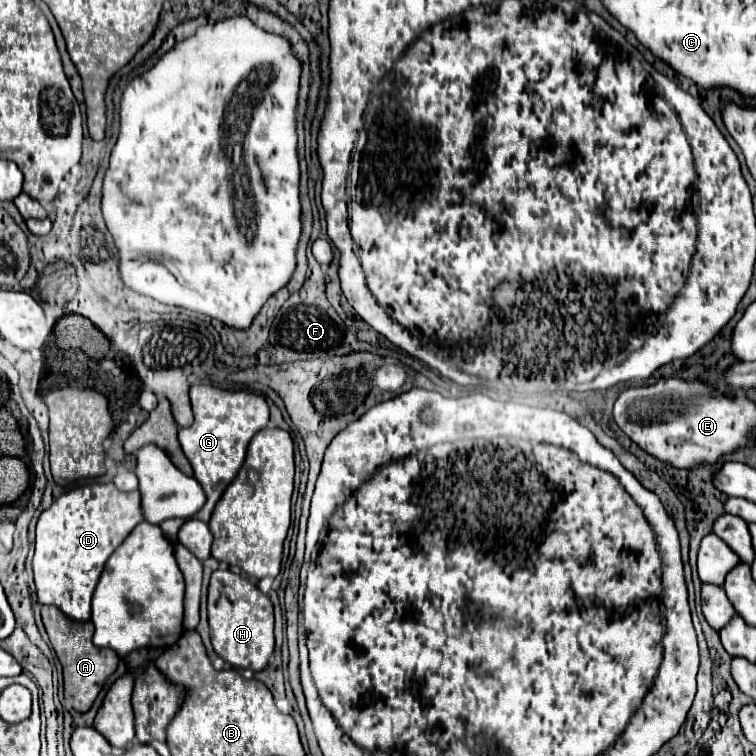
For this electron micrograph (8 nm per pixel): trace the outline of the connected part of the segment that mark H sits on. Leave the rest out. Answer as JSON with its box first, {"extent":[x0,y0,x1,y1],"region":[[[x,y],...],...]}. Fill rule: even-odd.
{"extent":[208,571,274,671],"region":[[[214,571],[208,585],[208,623],[214,651],[232,667],[262,671],[274,651],[274,613],[270,599],[254,581],[230,571]]]}

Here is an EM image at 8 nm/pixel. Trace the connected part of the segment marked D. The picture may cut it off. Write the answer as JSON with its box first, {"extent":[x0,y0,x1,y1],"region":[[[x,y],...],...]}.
{"extent":[34,483,144,621],"region":[[[92,483],[60,495],[36,523],[34,583],[42,605],[58,607],[74,621],[90,619],[90,601],[106,559],[130,531],[144,521],[140,493],[118,491],[112,483]]]}

